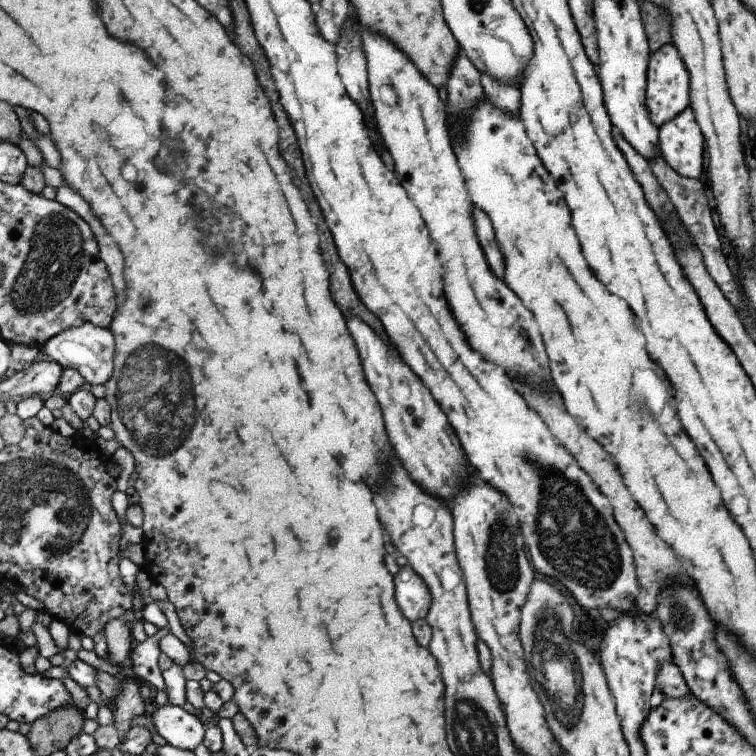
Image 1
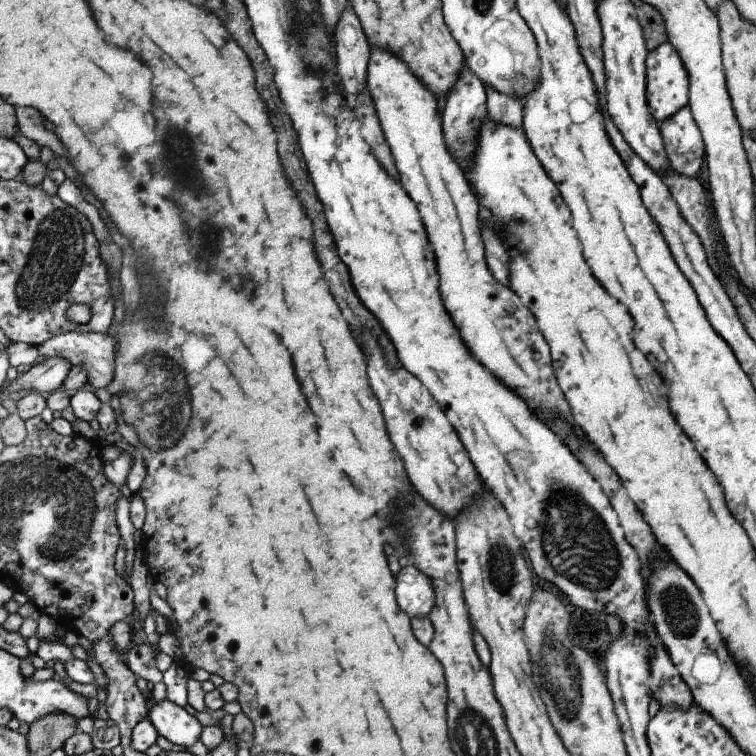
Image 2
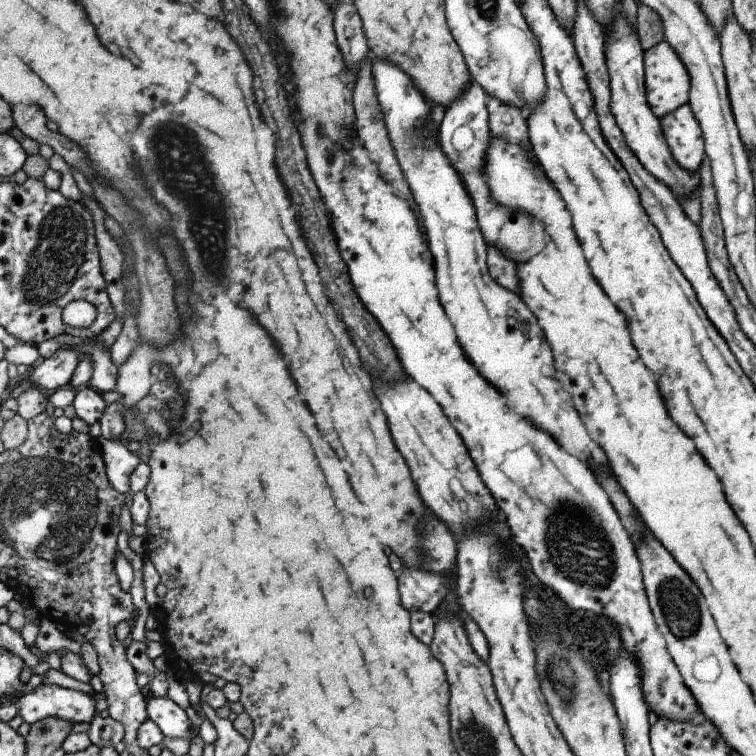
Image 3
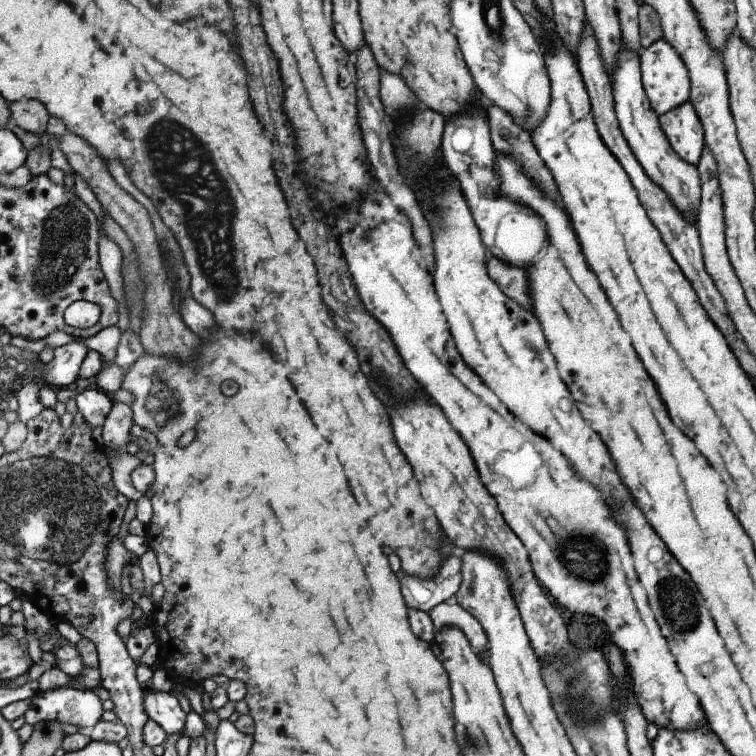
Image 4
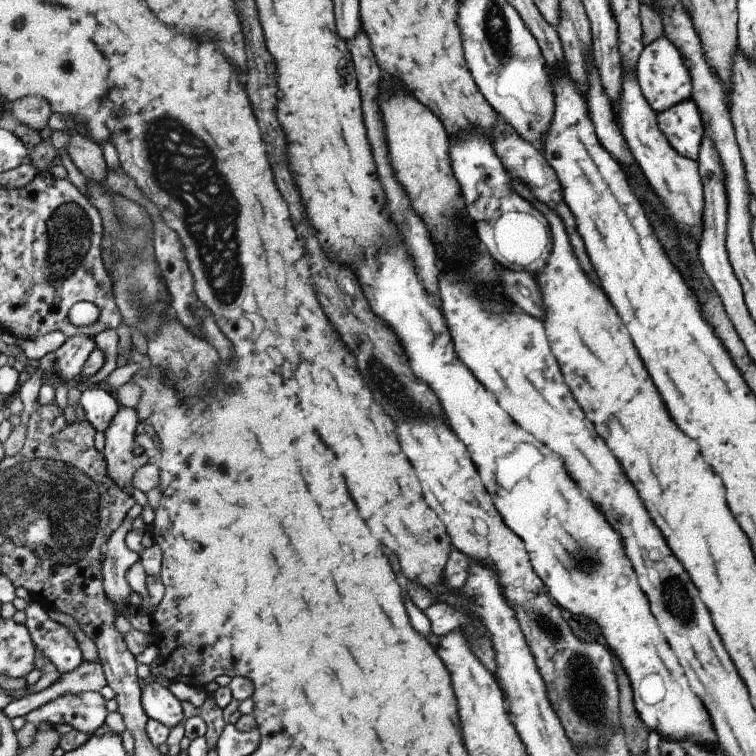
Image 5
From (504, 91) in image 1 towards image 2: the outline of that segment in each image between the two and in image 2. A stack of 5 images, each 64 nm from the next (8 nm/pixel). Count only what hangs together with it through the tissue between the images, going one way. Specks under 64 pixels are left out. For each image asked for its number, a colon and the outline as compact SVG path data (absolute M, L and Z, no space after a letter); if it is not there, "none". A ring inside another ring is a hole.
2: M485 88L487 94L487 118L497 126L509 126L519 130L523 126L523 102L511 96L501 96L493 88Z

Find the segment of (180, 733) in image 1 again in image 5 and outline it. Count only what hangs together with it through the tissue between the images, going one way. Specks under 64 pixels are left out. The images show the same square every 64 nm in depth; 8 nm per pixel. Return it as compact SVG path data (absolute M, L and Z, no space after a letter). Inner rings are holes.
M151 678L143 686L143 706L147 708L147 714L151 720L165 722L171 730L177 724L185 722L185 708L183 702L177 700L177 696L157 678Z

